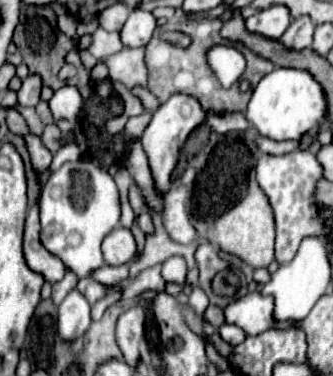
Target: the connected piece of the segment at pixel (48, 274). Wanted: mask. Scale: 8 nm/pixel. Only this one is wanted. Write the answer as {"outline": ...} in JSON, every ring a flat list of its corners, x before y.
{"outline":[[39,201,29,209,27,221,25,221,25,239,23,239,23,253,27,265,35,271,41,273,45,281,57,283,65,275,65,265,51,255,41,239,39,239]]}

